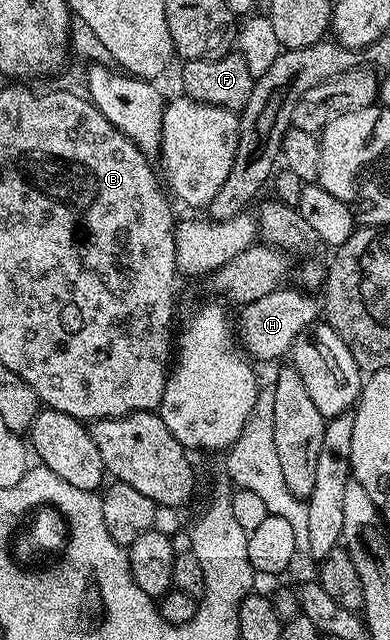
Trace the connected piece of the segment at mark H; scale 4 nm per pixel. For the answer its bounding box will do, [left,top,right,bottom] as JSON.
[238,287,321,361]

